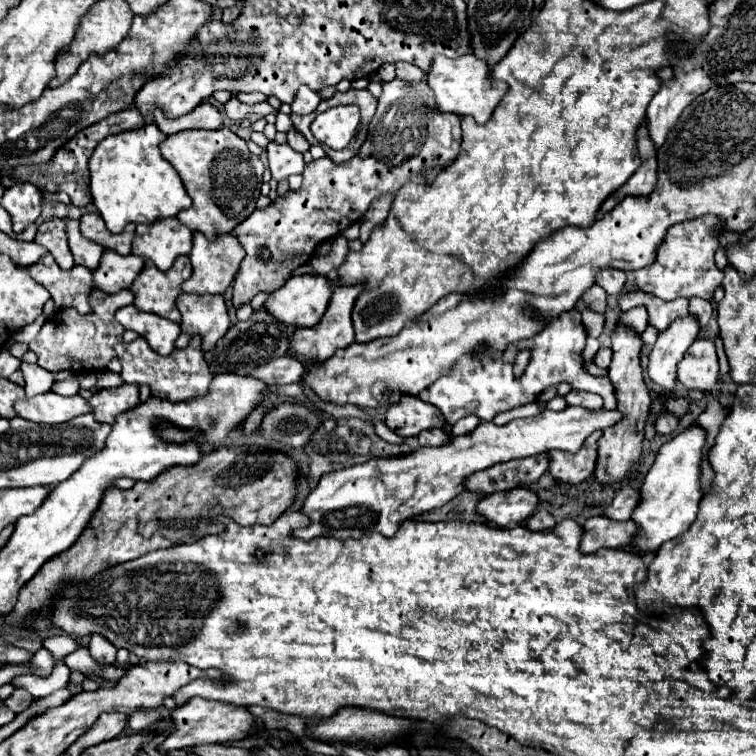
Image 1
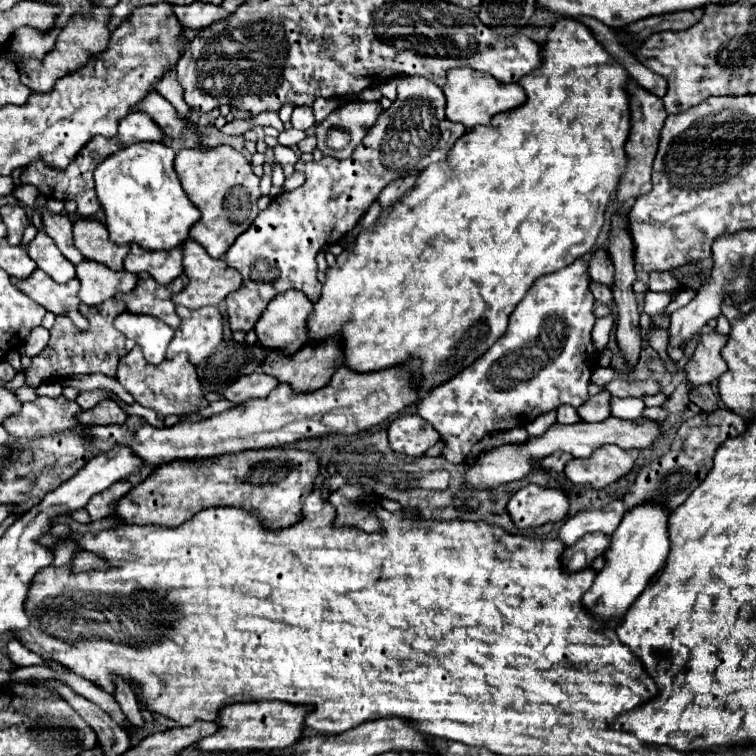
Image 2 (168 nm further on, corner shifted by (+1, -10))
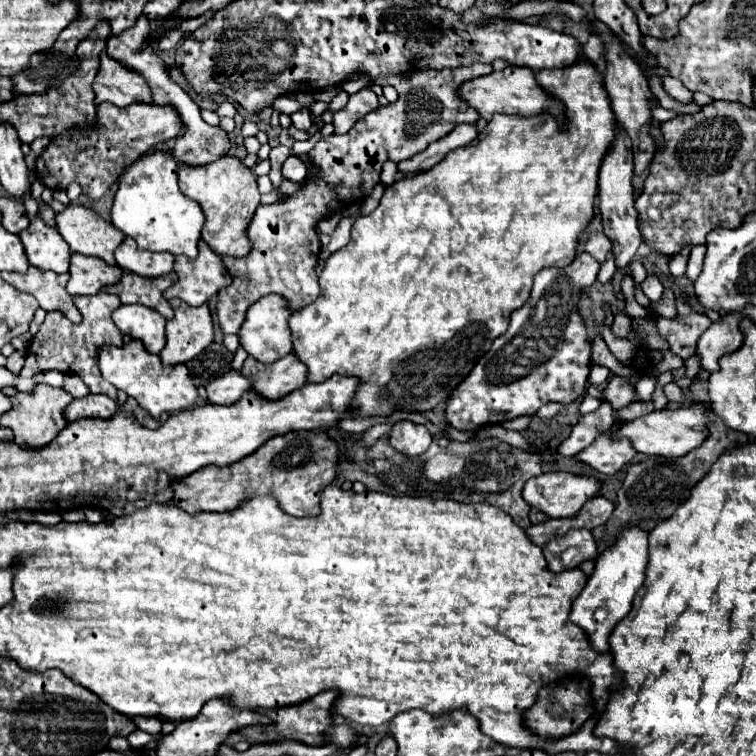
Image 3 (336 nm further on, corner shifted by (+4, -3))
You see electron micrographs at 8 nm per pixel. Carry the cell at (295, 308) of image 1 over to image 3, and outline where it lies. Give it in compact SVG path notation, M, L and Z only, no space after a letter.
M265 295L261 297L261 301L253 303L247 309L245 321L239 329L239 343L241 347L253 355L253 359L261 361L261 363L273 363L285 355L291 353L291 331L287 327L287 319L289 319L291 311L287 309L287 301L281 295Z

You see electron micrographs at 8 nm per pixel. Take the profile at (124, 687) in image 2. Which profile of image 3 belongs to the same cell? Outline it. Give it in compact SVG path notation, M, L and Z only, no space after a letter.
M135 717L135 725L147 733L161 733L161 719L159 717Z

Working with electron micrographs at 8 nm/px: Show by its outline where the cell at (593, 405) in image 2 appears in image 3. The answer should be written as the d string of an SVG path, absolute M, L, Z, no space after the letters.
M613 375L607 389L605 389L605 401L611 403L611 407L617 411L633 401L639 401L635 389L633 389L633 383L629 383L625 377L619 377L619 375Z

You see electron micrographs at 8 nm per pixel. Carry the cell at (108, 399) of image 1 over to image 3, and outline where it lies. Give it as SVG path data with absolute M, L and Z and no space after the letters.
M87 395L81 399L75 399L67 405L65 409L65 419L77 421L77 419L85 419L85 417L93 417L93 419L109 419L113 413L117 411L115 401L109 399L107 395Z

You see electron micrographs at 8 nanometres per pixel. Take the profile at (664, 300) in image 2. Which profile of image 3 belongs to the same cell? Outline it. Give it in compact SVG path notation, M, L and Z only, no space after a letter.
M681 249L681 253L677 253L671 263L669 263L669 271L673 277L679 277L685 273L687 269L687 259L689 259L689 249Z

